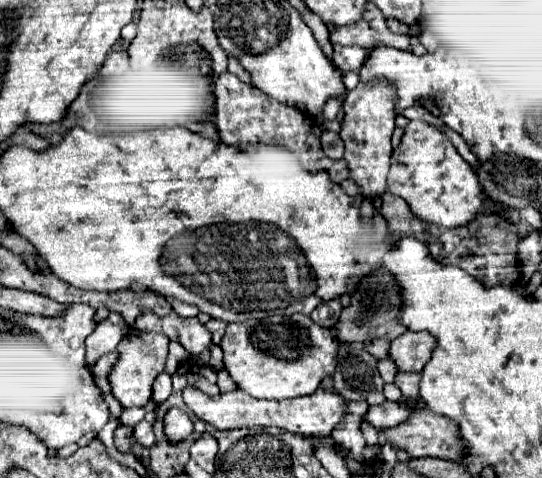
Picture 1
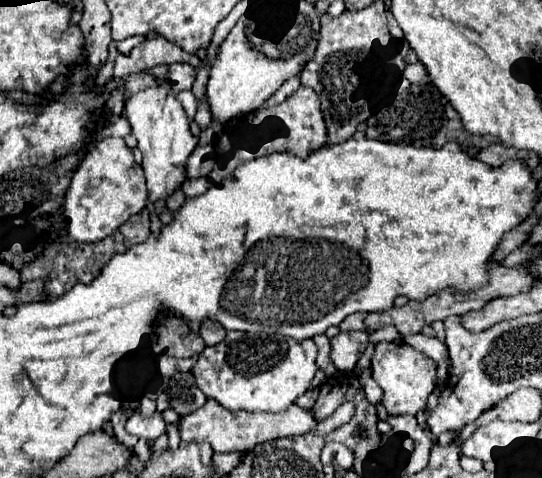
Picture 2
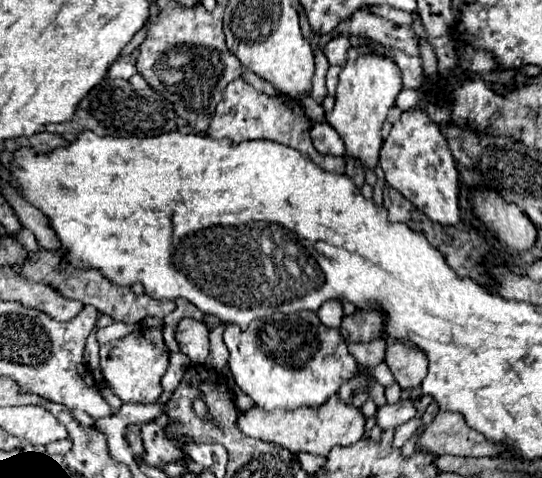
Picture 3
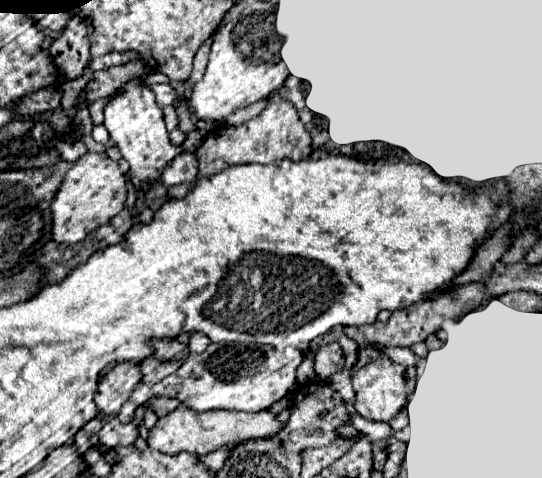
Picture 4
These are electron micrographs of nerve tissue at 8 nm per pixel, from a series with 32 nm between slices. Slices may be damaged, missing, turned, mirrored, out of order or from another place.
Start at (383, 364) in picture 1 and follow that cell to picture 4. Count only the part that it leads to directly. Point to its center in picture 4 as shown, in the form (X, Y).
(247, 377)

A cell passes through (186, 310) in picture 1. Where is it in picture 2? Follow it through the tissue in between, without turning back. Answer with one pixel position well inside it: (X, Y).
(355, 322)

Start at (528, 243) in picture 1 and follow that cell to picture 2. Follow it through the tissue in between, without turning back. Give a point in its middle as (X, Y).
(2, 275)

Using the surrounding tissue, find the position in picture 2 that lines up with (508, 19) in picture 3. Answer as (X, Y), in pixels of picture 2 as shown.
(33, 45)

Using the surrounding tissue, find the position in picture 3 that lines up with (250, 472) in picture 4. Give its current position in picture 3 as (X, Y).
(274, 474)

